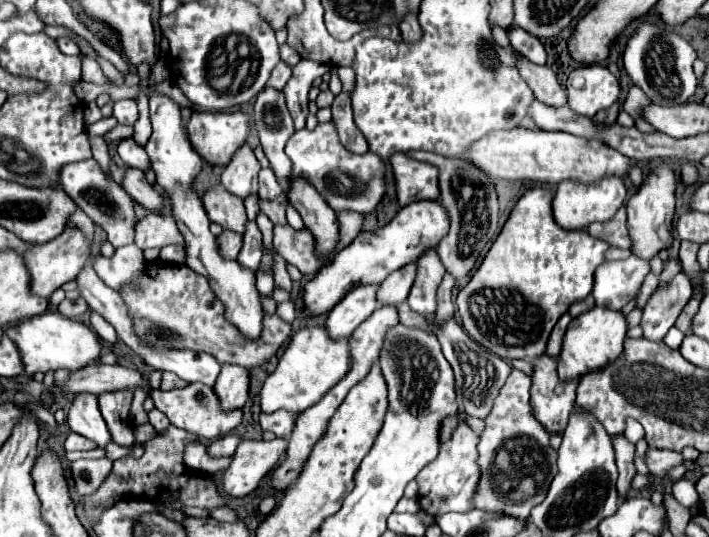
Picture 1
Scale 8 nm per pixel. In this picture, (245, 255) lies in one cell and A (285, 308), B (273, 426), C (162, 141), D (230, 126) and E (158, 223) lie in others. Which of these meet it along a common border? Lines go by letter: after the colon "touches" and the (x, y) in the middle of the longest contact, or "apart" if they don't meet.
A: apart
B: apart
C: touches (244, 268)
D: apart
E: apart

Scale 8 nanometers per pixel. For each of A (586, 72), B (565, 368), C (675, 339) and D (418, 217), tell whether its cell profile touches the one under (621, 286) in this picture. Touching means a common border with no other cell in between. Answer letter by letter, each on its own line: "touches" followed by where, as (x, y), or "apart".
A: apart
B: touches (608, 307)
C: apart
D: apart

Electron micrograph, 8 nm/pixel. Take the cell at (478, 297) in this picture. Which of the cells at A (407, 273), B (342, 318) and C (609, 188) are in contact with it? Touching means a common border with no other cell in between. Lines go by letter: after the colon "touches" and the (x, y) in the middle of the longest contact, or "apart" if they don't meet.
A: apart
B: apart
C: touches (556, 221)

